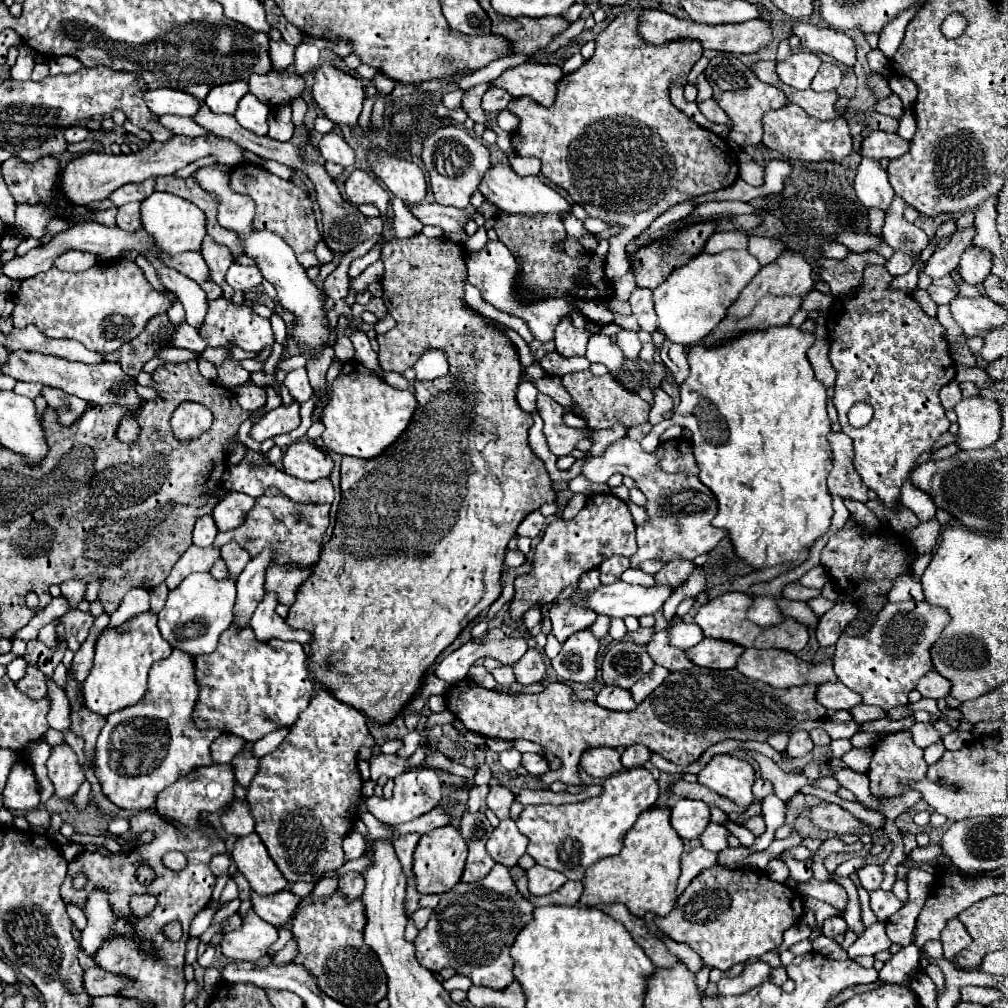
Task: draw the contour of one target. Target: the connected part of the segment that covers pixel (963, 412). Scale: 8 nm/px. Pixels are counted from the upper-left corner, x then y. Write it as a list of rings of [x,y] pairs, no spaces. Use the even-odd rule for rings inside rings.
[[[982,396],[964,398],[956,406],[958,416],[958,440],[960,450],[978,450],[988,448],[1000,436],[1002,426],[1002,408],[996,400]]]

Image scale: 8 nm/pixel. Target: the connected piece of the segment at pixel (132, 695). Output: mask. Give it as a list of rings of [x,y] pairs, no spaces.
[[[142,612],[116,630],[104,630],[96,642],[94,666],[84,680],[84,704],[98,716],[108,716],[138,704],[148,690],[148,672],[156,660],[168,658],[172,646],[160,636],[156,614]]]

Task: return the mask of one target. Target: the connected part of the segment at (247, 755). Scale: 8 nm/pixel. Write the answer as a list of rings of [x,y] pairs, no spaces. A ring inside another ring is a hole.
[[[244,748],[242,752],[238,752],[238,754],[230,760],[230,766],[234,768],[236,780],[238,780],[244,788],[248,788],[250,780],[256,776],[256,772],[258,772],[258,768],[260,768],[260,758],[256,758],[250,748]]]

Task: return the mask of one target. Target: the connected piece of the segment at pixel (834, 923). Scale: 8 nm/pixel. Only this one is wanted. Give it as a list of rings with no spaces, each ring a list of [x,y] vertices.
[[[842,916],[826,918],[824,924],[822,924],[822,932],[824,932],[824,936],[828,936],[828,938],[836,938],[838,934],[844,934],[844,932],[846,932],[846,920],[844,920]]]

